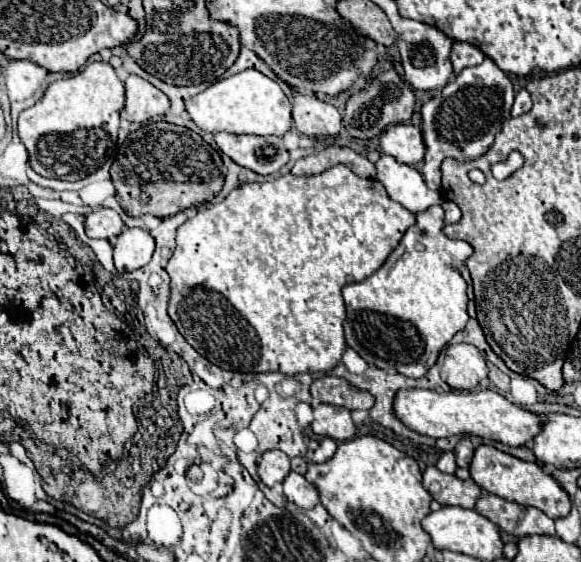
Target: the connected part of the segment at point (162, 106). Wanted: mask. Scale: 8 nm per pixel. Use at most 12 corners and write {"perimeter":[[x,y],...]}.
{"perimeter":[[137,74],[125,76],[121,118],[145,122],[171,106],[167,94]]}

